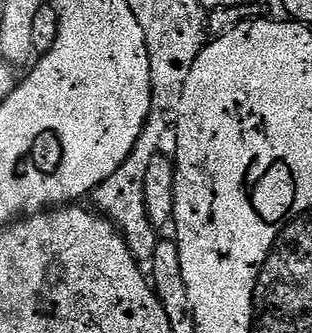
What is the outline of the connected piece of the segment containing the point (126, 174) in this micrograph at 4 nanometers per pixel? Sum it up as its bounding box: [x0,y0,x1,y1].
[92,122,160,264]

